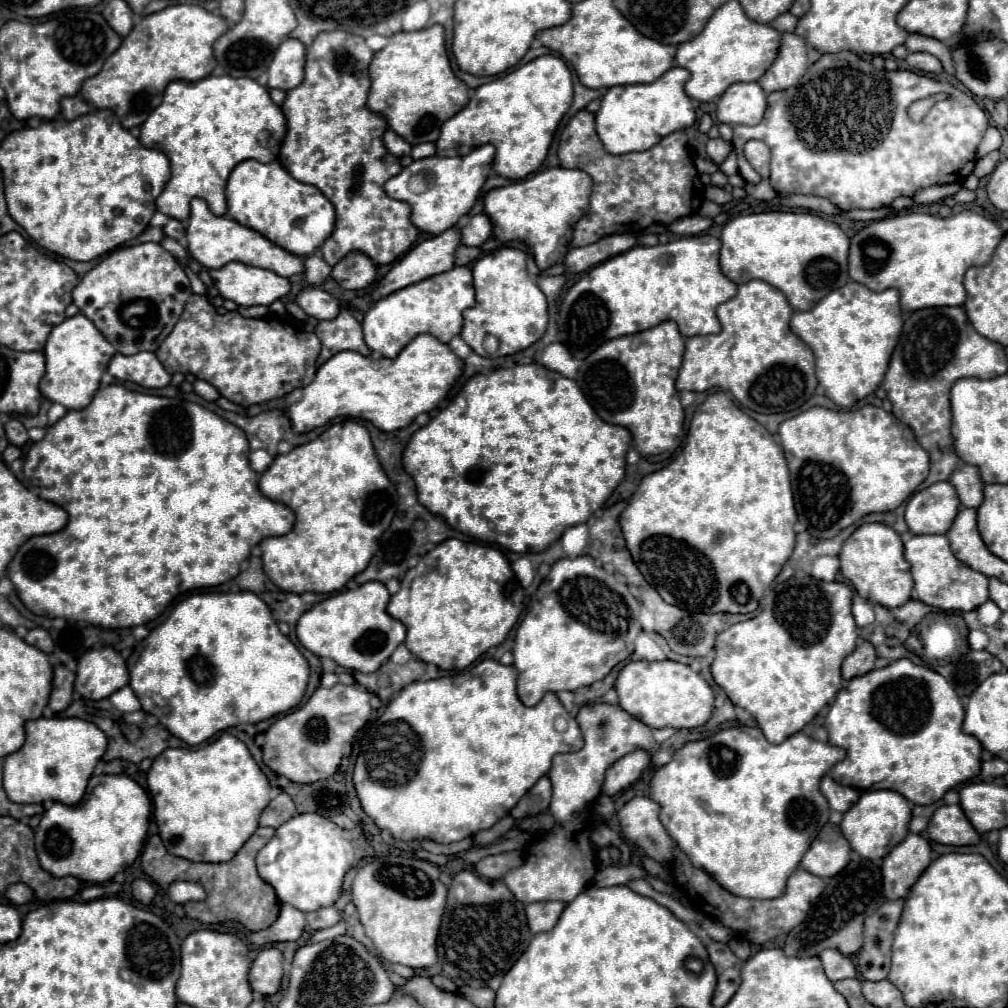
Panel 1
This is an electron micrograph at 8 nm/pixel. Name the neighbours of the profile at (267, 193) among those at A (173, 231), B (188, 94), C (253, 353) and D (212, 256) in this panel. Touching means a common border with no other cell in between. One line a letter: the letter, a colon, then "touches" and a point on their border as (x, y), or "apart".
A: apart
B: touches (232, 170)
C: apart
D: touches (264, 236)

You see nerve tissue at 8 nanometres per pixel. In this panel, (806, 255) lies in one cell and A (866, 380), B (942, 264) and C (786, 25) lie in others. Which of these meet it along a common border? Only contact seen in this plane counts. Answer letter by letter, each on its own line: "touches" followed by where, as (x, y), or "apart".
A: touches (821, 298)
B: touches (847, 259)
C: apart

